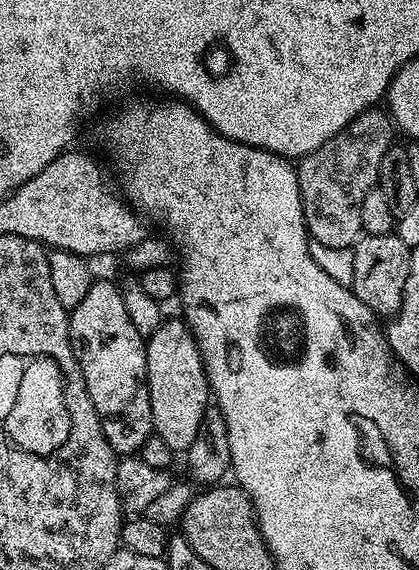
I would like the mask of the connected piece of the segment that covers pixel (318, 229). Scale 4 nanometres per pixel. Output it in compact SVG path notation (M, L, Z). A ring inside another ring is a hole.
M383 108L362 111L322 147L299 158L296 165L304 221L311 240L335 249L352 249L362 236L362 199L377 188L382 155L394 144L394 122Z

